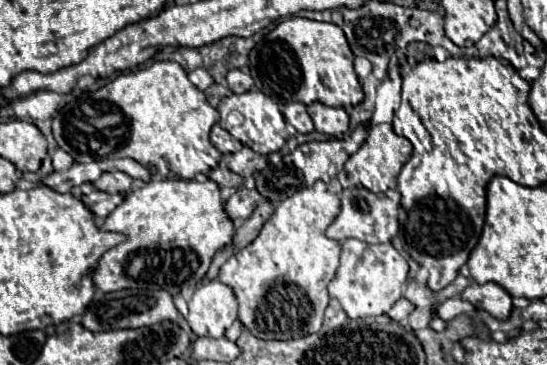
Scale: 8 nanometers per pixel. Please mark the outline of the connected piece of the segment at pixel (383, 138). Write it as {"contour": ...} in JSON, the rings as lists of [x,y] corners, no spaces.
{"contour":[[[389,123],[373,125],[367,133],[367,139],[359,147],[359,151],[347,159],[343,171],[339,171],[337,177],[343,187],[367,187],[373,193],[395,189],[397,175],[399,175],[401,167],[407,163],[411,153],[413,153],[413,145],[409,143],[409,139],[397,135]]]}

